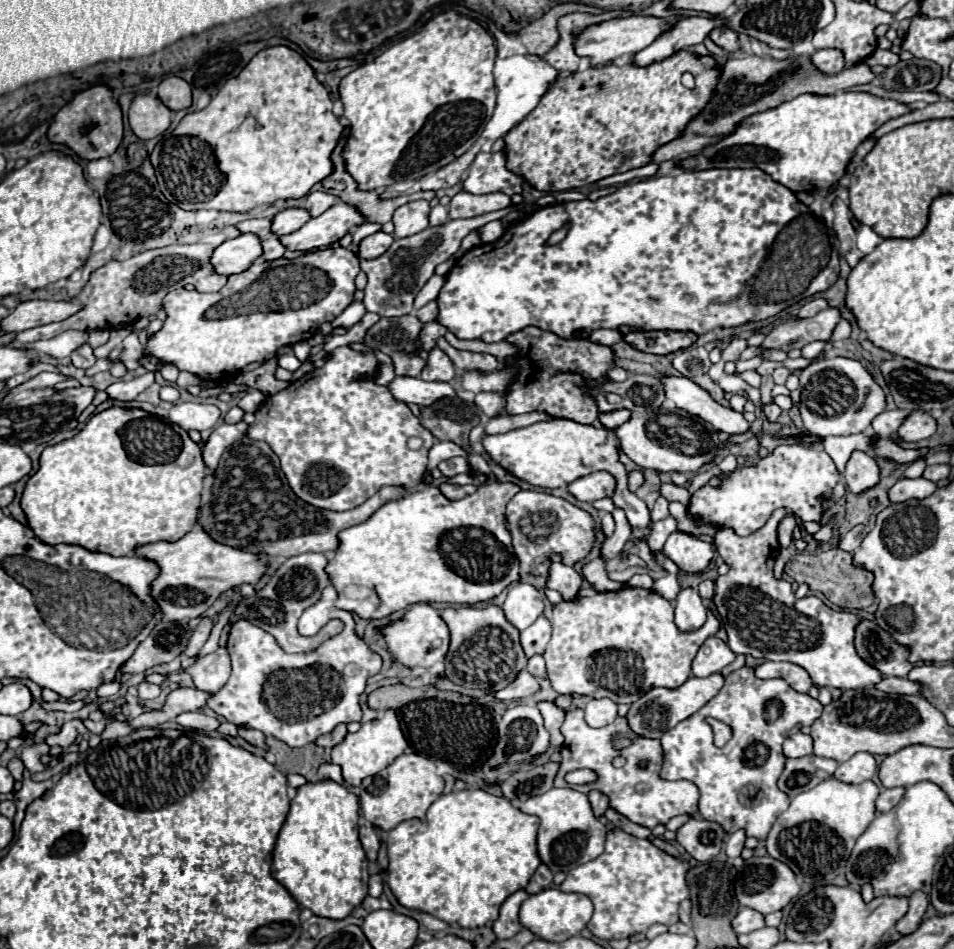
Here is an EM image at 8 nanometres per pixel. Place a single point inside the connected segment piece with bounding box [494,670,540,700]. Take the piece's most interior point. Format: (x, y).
(525, 685)

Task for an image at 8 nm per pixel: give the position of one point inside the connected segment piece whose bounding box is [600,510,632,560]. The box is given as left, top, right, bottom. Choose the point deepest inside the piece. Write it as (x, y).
(611, 547)

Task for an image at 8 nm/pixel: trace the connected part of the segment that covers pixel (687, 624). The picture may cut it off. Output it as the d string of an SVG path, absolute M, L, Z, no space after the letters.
M682 588L674 600L674 622L682 632L698 630L706 622L706 606L696 588Z

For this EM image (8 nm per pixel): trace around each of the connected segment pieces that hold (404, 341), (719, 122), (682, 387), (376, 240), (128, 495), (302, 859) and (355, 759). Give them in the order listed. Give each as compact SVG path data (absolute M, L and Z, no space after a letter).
M406 314L400 318L380 318L366 334L366 348L378 348L388 354L396 364L396 374L420 376L424 368L424 358L416 354L422 350L420 332L422 322L414 314Z
M756 54L742 56L742 58L728 58L720 66L716 92L710 98L710 104L706 104L706 108L698 116L694 116L694 120L690 120L690 124L686 124L686 132L682 132L682 136L678 136L678 140L670 140L670 144L664 144L662 148L658 148L658 152L654 152L654 156L652 156L652 162L660 164L664 160L674 160L674 158L682 158L686 154L698 152L704 146L714 144L722 136L730 134L746 116L776 108L782 102L792 100L800 94L806 94L806 92L836 94L836 92L848 90L856 84L868 84L874 78L876 78L876 74L866 64L856 64L854 68L844 68L838 74L824 74L812 64L812 58L806 54L792 56L786 60L774 60L774 58L756 56Z
M660 376L660 380L664 384L664 392L668 400L672 400L678 408L686 410L688 414L710 422L716 430L728 434L740 434L748 430L748 422L744 420L742 412L734 412L732 408L718 404L716 400L710 398L706 390L702 390L690 378Z
M376 232L376 234L372 234L360 242L360 258L368 258L368 260L378 258L390 248L392 242L394 242L394 238L390 234Z
M108 408L104 412L98 412L94 414L86 424L84 428L68 438L68 440L62 440L54 446L48 446L44 448L42 456L40 456L40 466L36 470L36 474L32 474L26 482L26 488L22 492L22 500L20 500L20 506L26 514L26 520L32 528L32 532L36 534L36 538L40 538L42 542L46 544L78 544L86 550L92 550L92 552L106 552L110 556L128 556L134 552L134 548L142 546L142 544L150 544L150 542L158 542L158 540L164 540L164 542L174 542L178 538L182 538L186 532L192 530L192 526L196 524L196 516L198 516L198 508L200 508L200 492L202 492L202 478L204 478L204 462L202 462L202 450L200 446L190 440L190 436L186 434L186 430L182 430L180 426L174 426L170 424L168 420L162 420L160 416L154 416L154 414L148 414L140 408Z
M334 780L302 784L290 802L288 818L274 846L272 876L294 896L302 908L308 908L318 916L332 920L346 918L368 894L368 860L358 840L358 810L358 796Z
M382 710L376 720L364 722L358 732L348 732L340 744L332 748L332 762L342 768L344 782L350 786L360 786L366 776L378 774L382 768L390 766L404 750L408 748L408 742L402 734L398 716L394 710Z

